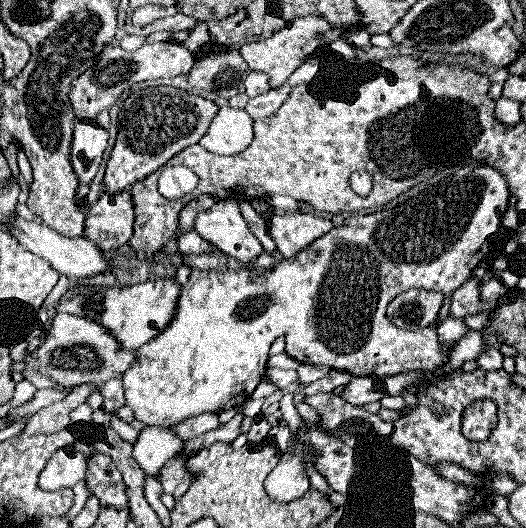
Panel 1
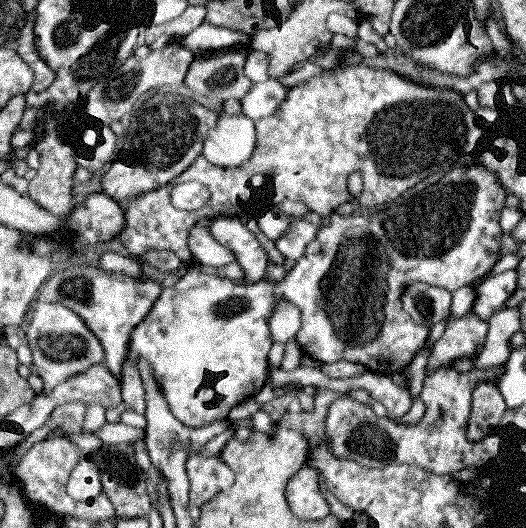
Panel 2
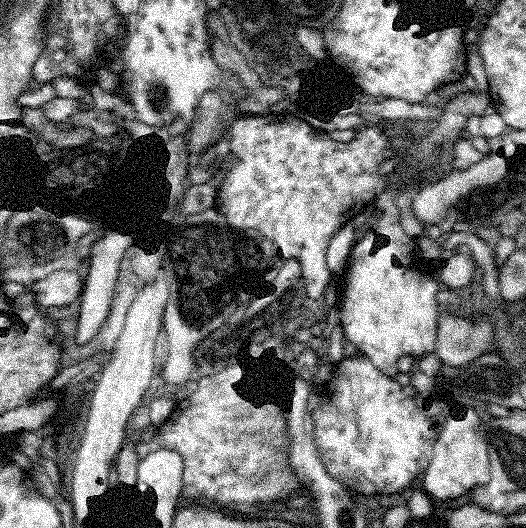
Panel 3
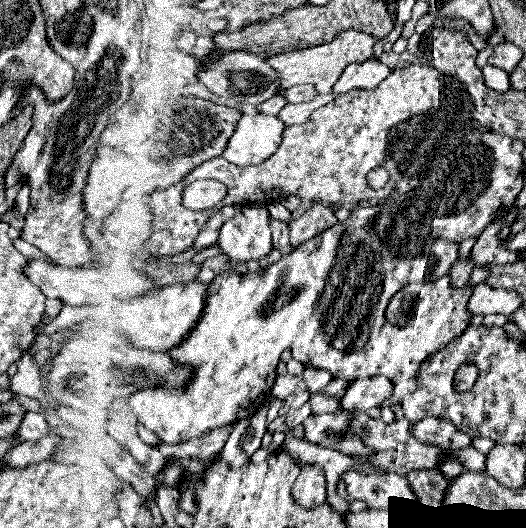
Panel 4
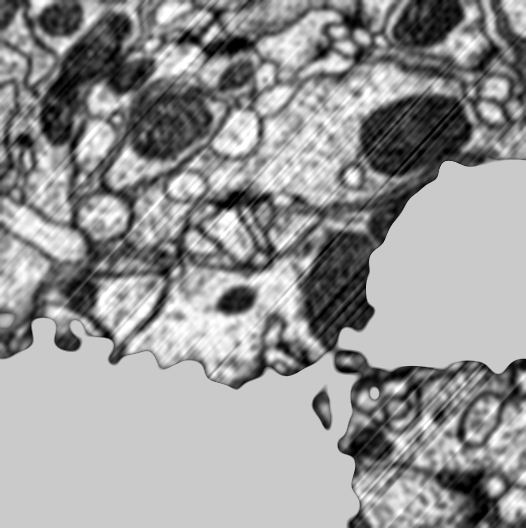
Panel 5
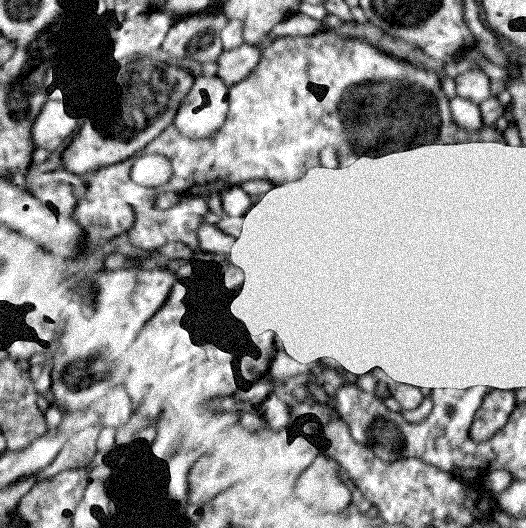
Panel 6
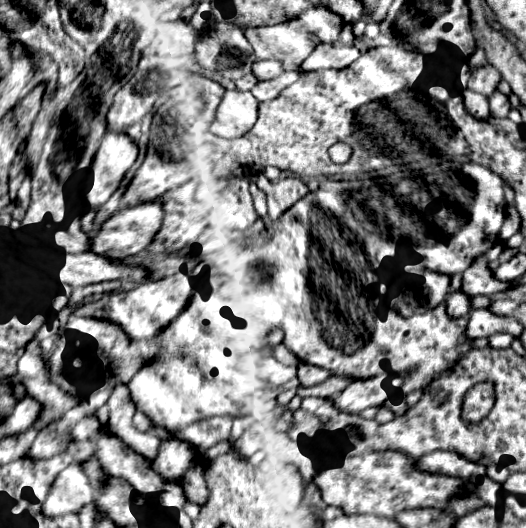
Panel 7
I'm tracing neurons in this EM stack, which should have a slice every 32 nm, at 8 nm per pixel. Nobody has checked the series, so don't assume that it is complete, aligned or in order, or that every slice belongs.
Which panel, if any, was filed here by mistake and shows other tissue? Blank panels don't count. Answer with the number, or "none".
3

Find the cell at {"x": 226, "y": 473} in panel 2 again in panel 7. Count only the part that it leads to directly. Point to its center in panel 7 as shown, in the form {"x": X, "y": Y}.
{"x": 196, "y": 492}

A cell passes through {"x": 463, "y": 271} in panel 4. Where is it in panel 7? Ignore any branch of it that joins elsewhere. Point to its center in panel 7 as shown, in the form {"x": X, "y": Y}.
{"x": 458, "y": 306}

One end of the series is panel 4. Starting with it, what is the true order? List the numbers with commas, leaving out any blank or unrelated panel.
4, 7, 1, 5, 6, 2

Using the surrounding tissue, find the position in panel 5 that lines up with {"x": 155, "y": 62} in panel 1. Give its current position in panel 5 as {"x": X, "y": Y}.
{"x": 174, "y": 59}

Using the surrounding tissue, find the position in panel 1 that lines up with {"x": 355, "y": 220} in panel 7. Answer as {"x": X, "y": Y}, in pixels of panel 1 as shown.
{"x": 376, "y": 251}

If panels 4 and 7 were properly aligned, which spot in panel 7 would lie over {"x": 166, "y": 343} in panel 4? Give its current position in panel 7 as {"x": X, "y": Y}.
{"x": 161, "y": 327}

